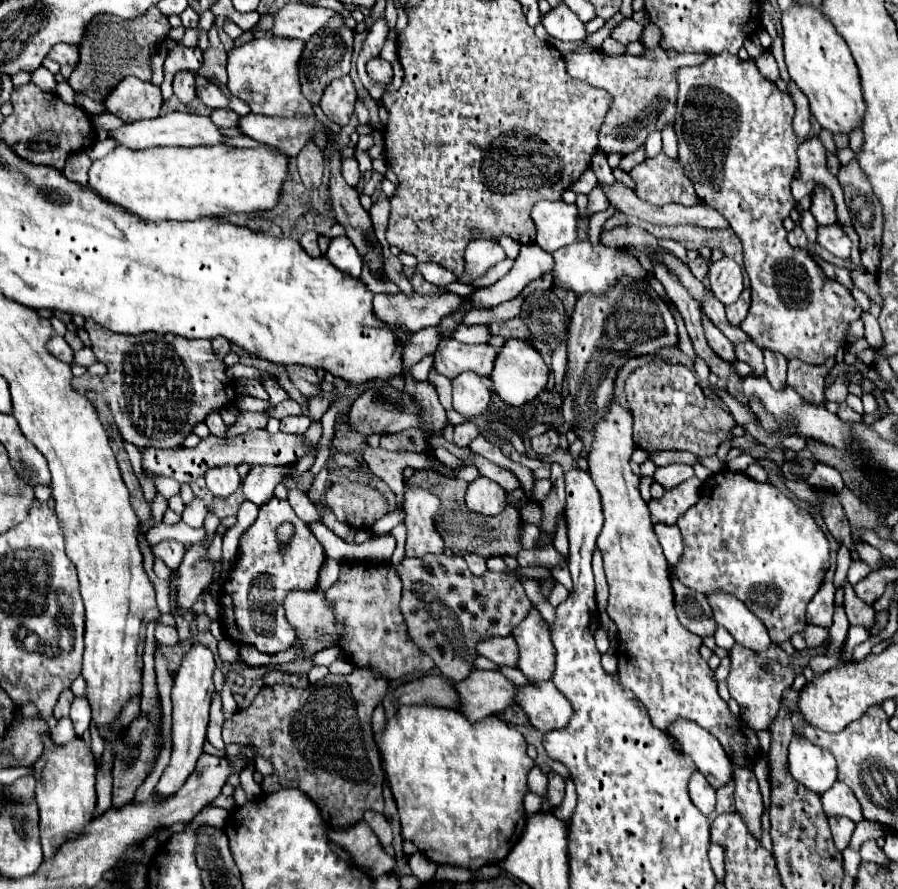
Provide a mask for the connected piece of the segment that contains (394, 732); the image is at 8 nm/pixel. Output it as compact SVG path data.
M402 705L386 719L378 747L384 757L388 785L398 803L402 835L420 847L430 861L476 871L484 865L500 863L524 833L526 817L522 799L528 791L526 777L534 767L534 761L526 755L526 739L522 733L496 715L472 723L464 713L454 709Z

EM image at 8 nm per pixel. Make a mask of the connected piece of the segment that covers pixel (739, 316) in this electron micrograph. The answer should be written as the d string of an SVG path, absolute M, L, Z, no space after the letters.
M744 289L742 295L738 297L736 303L728 305L726 307L726 315L728 315L728 321L732 325L740 325L748 313L748 307L750 307L750 289Z

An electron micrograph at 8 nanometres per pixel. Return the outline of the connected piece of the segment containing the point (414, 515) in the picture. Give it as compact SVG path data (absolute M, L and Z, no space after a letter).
M404 485L404 509L406 509L406 557L422 557L428 553L442 553L444 539L440 537L434 515L440 509L440 499L424 487Z

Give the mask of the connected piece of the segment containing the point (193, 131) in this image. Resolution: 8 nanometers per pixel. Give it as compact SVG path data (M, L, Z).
M168 113L164 117L156 117L156 119L148 119L148 121L134 121L134 123L126 123L124 127L110 131L110 137L114 137L120 145L126 145L130 149L146 149L146 147L154 147L154 145L178 145L178 147L198 147L198 145L222 145L226 143L226 135L212 125L212 119L206 115L198 115L198 113Z

